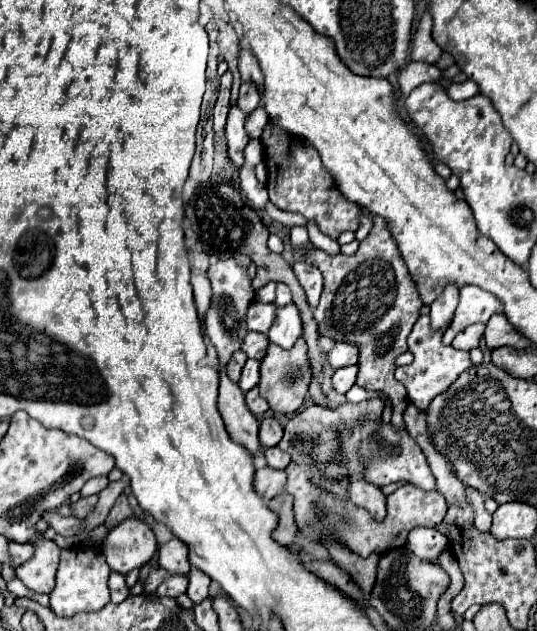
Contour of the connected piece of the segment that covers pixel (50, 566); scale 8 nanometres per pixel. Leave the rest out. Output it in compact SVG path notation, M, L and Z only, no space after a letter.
M34 537L34 555L30 561L16 569L18 579L36 593L50 593L56 585L56 569L58 569L58 555L60 549L54 541L44 537Z

